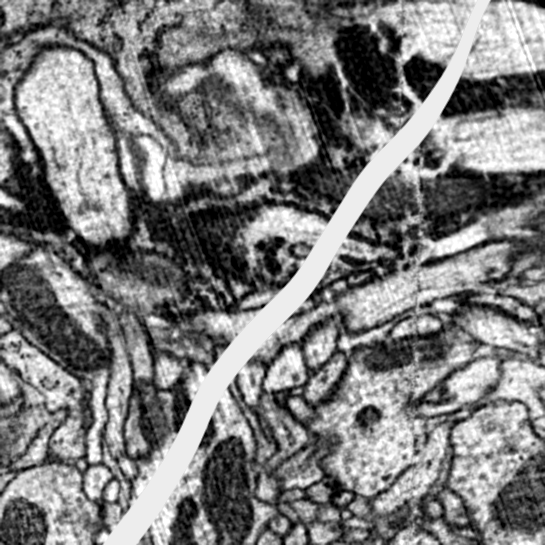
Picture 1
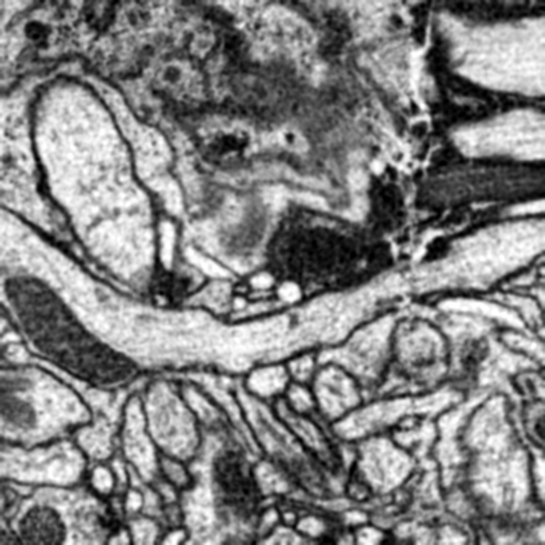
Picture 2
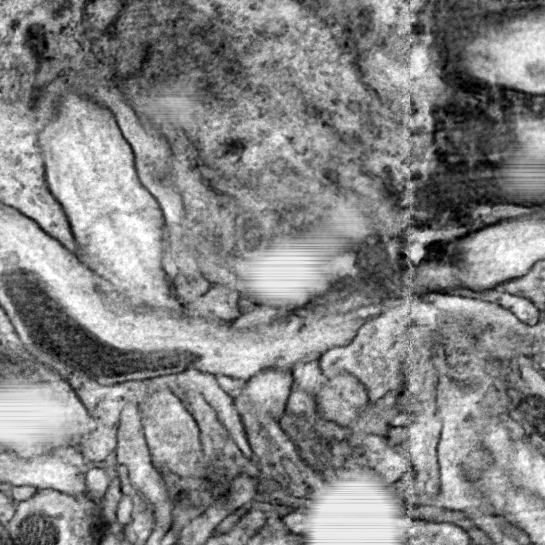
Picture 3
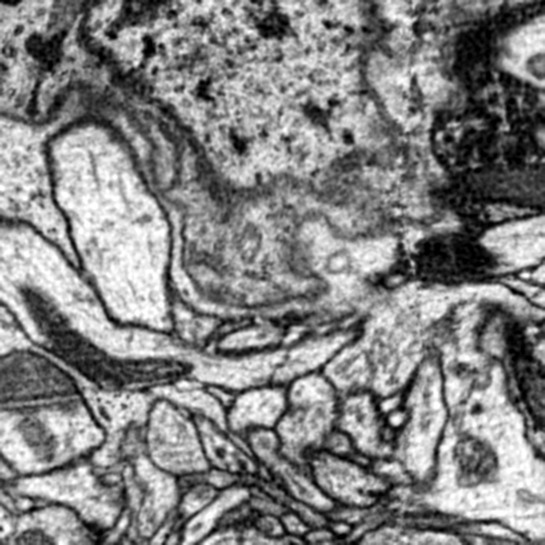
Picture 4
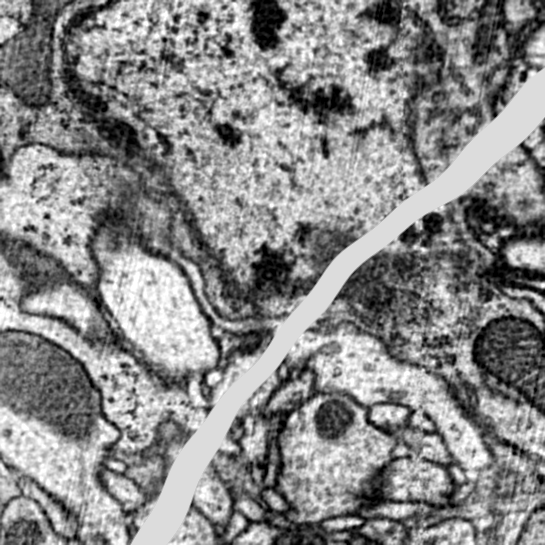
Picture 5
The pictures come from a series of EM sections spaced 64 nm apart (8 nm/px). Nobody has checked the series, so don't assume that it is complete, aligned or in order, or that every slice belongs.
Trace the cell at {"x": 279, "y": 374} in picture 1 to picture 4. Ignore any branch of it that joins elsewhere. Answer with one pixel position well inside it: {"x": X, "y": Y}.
{"x": 260, "y": 407}

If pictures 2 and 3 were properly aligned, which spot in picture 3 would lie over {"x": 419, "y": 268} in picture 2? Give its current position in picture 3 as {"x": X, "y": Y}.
{"x": 417, "y": 268}

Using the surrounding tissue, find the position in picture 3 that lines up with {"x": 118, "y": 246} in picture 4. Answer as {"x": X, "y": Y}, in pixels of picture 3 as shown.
{"x": 116, "y": 237}

